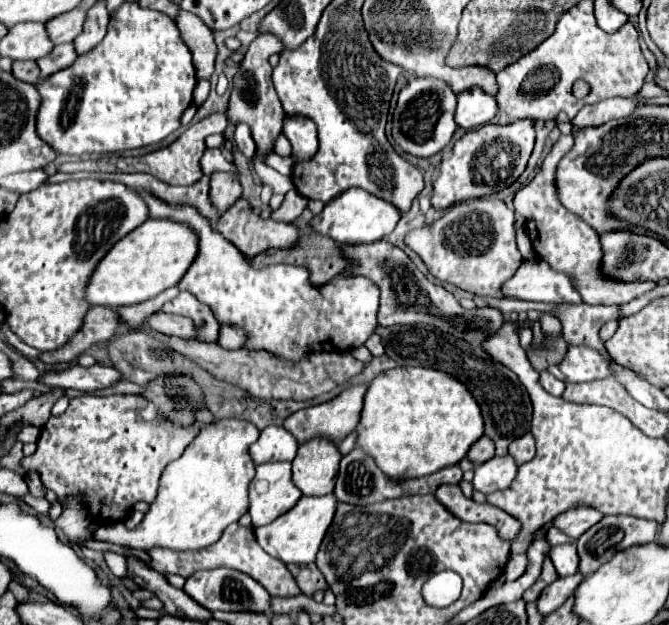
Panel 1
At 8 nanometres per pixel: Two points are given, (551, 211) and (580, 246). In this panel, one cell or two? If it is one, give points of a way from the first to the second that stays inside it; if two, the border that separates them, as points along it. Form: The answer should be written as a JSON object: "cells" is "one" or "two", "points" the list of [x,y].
{"cells":"one","points":[[565,231]]}

